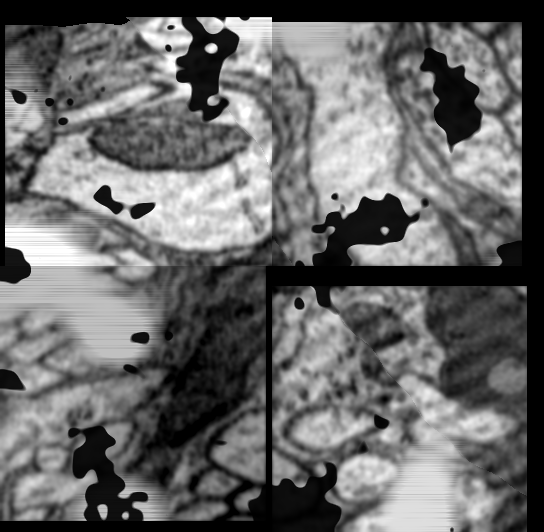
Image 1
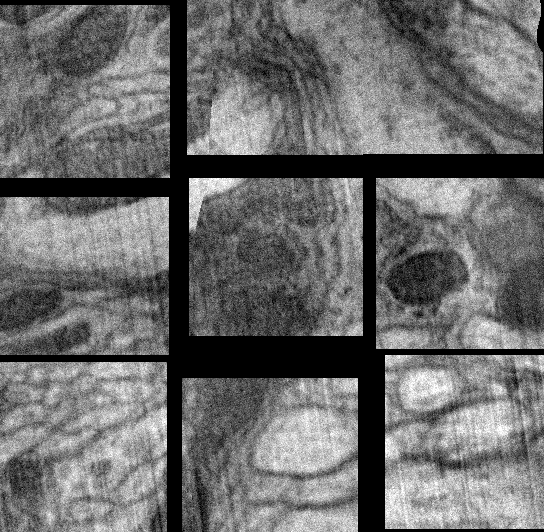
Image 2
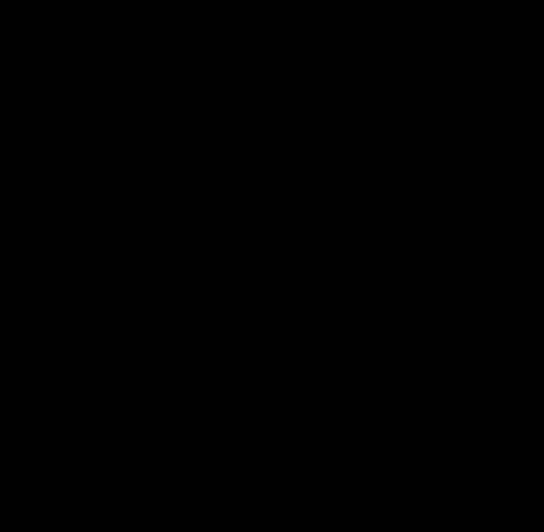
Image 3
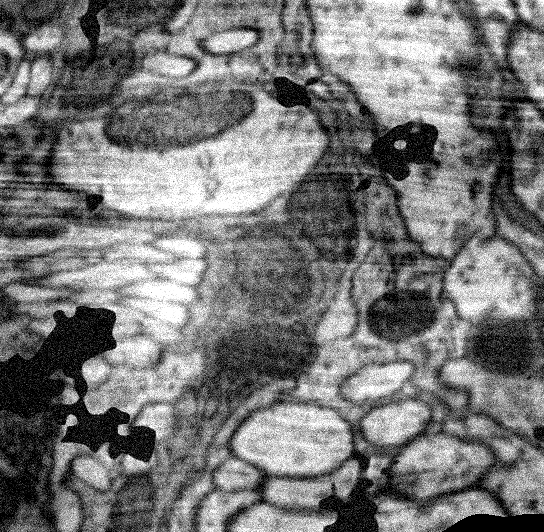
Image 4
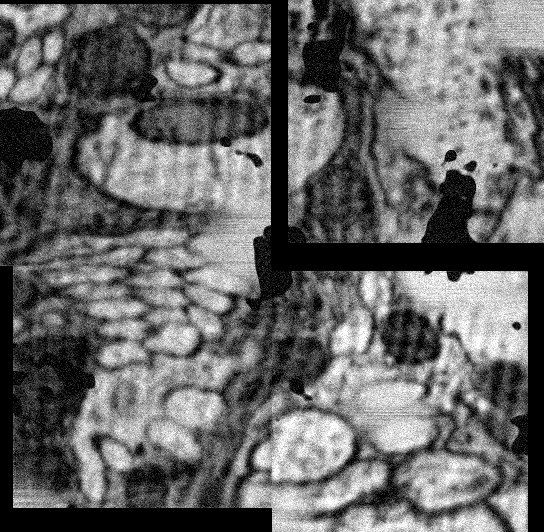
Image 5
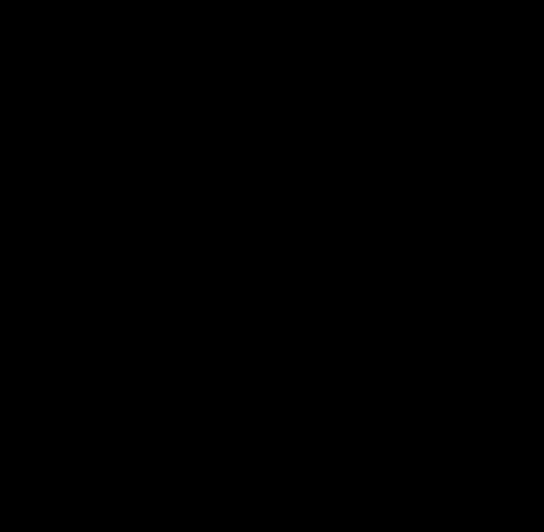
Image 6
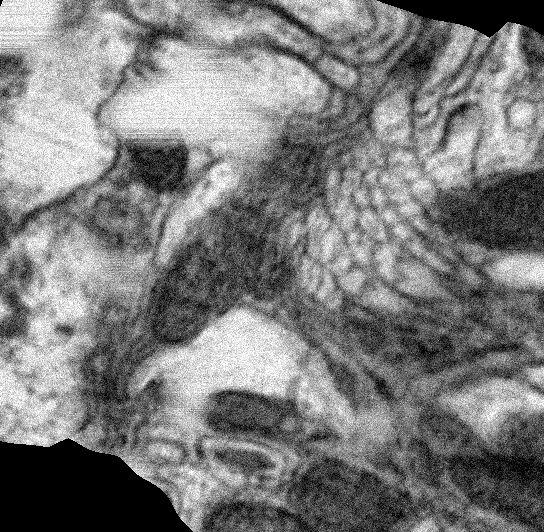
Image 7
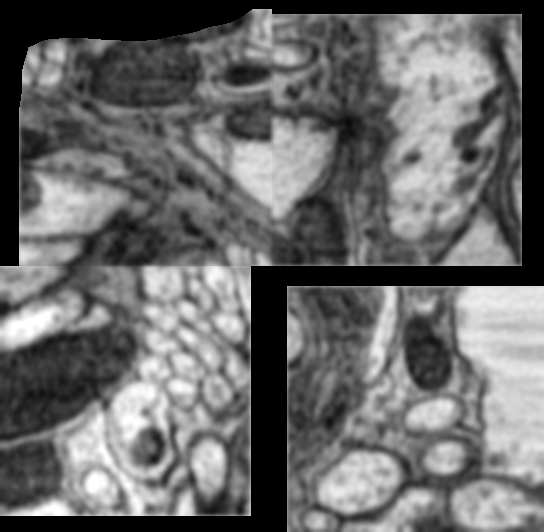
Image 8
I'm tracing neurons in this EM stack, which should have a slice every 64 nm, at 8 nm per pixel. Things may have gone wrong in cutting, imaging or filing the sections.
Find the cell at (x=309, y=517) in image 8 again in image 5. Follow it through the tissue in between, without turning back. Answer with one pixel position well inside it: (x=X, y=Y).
(x=270, y=455)

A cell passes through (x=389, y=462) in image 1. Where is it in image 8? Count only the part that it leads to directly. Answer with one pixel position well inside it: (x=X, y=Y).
(x=451, y=457)

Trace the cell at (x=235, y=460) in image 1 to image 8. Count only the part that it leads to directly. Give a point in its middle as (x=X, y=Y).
(x=360, y=484)

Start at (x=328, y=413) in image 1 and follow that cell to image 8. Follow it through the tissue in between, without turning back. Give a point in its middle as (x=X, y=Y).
(x=435, y=416)

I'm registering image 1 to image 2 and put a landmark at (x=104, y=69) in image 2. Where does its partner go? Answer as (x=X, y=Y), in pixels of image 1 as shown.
(x=153, y=24)

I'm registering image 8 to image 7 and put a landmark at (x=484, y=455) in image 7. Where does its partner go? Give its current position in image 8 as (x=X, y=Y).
(x=27, y=163)

